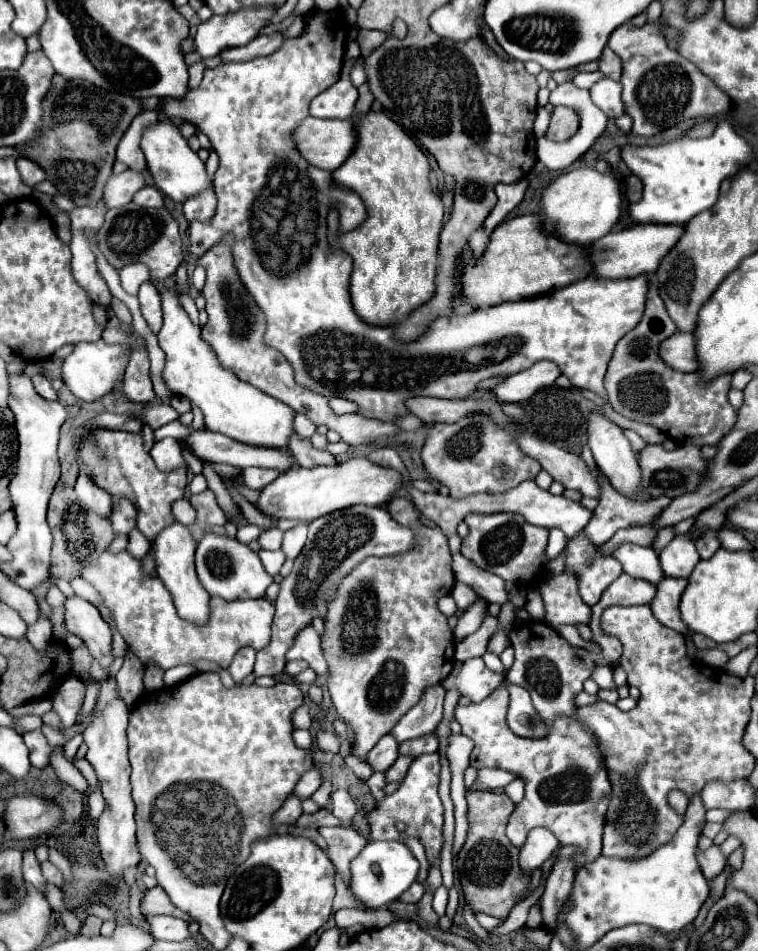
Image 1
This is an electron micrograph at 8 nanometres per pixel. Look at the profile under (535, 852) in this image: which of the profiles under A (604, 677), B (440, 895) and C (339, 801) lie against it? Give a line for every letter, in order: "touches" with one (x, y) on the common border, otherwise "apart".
A: apart
B: apart
C: apart

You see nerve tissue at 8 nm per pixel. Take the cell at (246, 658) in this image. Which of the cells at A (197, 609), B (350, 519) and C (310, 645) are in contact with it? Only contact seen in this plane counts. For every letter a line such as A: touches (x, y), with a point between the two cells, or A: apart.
A: apart
B: touches (254, 662)
C: apart

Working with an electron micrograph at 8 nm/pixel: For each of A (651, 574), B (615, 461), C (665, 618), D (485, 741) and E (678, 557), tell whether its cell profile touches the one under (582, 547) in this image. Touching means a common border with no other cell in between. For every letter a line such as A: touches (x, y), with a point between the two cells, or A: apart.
A: touches (618, 562)
B: apart
C: apart
D: touches (605, 589)
E: apart

